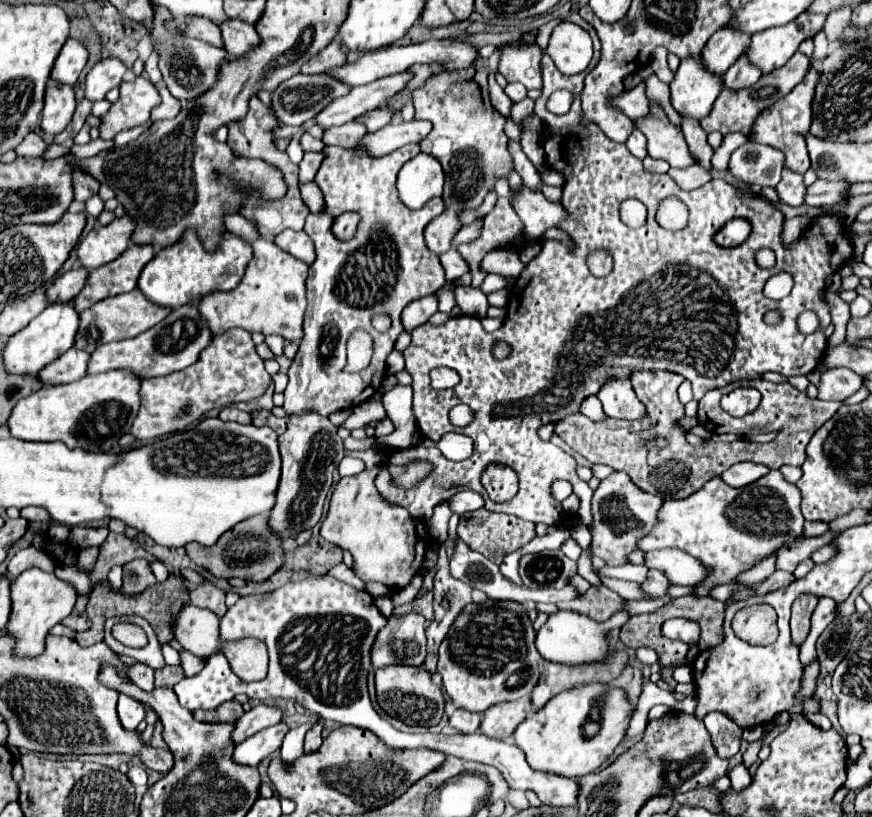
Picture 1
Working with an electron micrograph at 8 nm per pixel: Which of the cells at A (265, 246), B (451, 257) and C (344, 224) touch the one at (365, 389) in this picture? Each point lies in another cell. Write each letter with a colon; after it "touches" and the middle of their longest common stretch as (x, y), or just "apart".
A: touches (306, 305)
B: touches (443, 269)
C: touches (354, 231)

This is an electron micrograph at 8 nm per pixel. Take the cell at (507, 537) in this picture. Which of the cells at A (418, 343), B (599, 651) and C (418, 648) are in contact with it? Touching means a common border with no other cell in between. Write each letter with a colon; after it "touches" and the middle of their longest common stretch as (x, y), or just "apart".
A: touches (509, 514)
B: apart
C: apart

